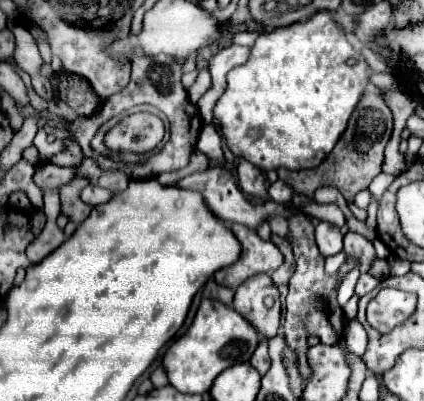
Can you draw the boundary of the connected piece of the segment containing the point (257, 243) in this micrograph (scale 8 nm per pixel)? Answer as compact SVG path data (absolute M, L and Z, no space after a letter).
M231 224L231 232L241 242L241 256L227 268L215 272L215 282L235 290L245 278L251 278L259 272L273 272L283 262L283 254L271 240L263 240L257 236L255 230Z

